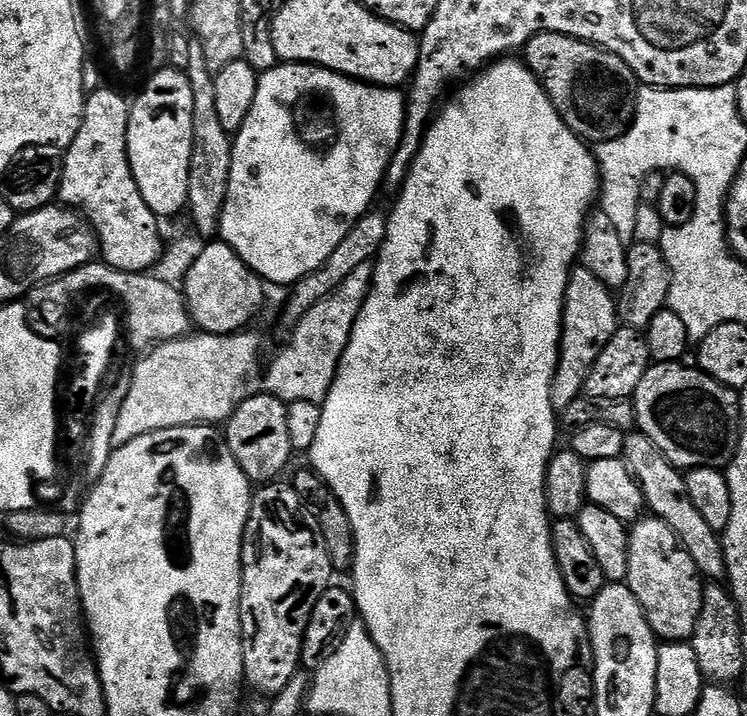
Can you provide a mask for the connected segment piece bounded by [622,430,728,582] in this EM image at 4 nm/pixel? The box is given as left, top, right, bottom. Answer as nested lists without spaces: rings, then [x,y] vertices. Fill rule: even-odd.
[[[639,430],[625,435],[622,459],[642,490],[647,511],[655,519],[664,520],[666,526],[676,532],[678,542],[684,547],[686,554],[694,558],[694,566],[701,577],[708,582],[723,581],[728,574],[724,541],[721,533],[716,532],[703,520],[701,512],[694,507],[694,502],[690,502],[690,494],[686,494],[685,473],[675,468],[666,458],[666,454],[662,454],[662,450],[658,450],[658,446],[650,442],[648,435]]]

